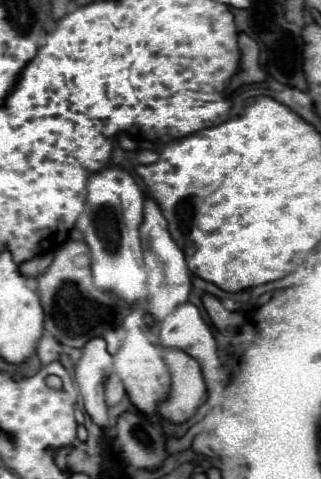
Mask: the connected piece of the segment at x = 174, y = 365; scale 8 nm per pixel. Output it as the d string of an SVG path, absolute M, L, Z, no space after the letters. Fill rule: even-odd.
M166 349L166 365L170 367L172 375L172 391L168 401L158 407L158 413L174 423L182 423L198 409L206 383L198 361L182 351Z

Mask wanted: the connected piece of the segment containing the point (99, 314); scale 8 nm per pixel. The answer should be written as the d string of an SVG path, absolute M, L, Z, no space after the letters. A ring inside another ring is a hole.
M68 241L64 243L52 265L48 267L48 271L38 277L38 295L40 295L40 303L42 303L42 309L44 309L44 329L54 335L62 345L68 345L68 347L84 347L90 339L94 337L102 337L106 329L112 329L112 327L120 327L126 313L132 309L136 309L136 305L128 307L124 301L120 299L110 299L114 303L104 303L102 299L94 299L94 295L88 295L80 281L82 277L78 279L76 271L88 271L88 263L86 263L86 257L88 257L88 247L82 243L82 241ZM120 307L122 307L122 313L120 313Z

